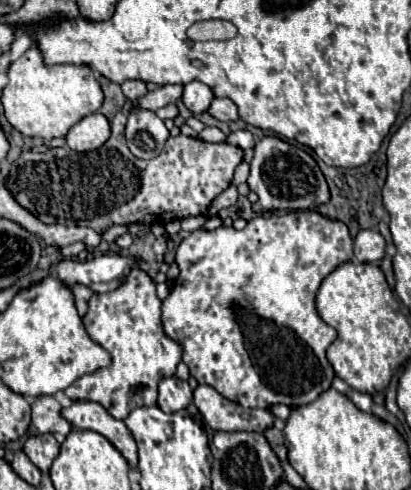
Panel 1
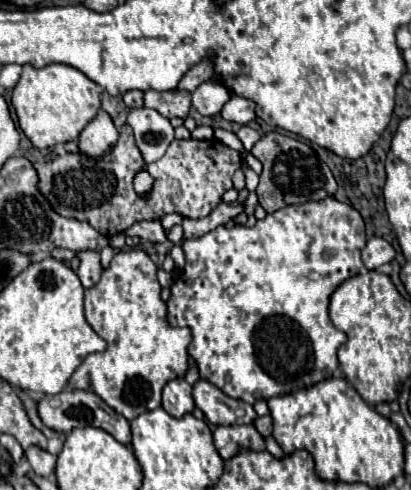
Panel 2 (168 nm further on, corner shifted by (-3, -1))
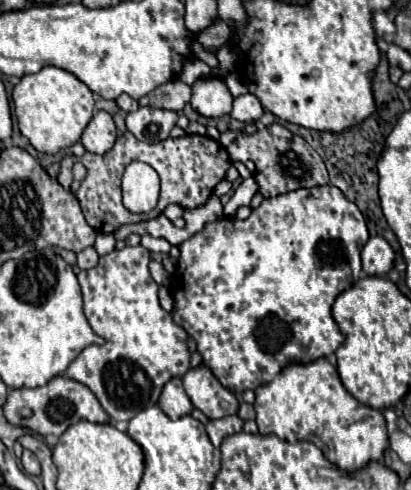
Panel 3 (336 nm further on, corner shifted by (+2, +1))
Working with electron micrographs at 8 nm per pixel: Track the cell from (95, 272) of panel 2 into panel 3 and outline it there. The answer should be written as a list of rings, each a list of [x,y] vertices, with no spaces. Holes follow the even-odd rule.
[[[88,246],[88,248],[84,248],[84,250],[78,254],[78,266],[80,266],[80,270],[94,268],[96,264],[98,264],[98,254],[96,254],[94,246]]]

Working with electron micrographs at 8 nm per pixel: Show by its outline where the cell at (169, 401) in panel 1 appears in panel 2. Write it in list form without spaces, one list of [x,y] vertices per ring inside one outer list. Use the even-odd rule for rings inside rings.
[[[181,378],[181,380],[171,380],[163,388],[163,408],[167,414],[181,418],[183,414],[191,412],[195,408],[193,396],[191,396],[191,386]]]

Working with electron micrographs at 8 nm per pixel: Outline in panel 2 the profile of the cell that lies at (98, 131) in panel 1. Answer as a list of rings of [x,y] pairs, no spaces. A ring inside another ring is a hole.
[[[103,110],[81,130],[77,138],[77,146],[81,154],[87,154],[91,158],[99,158],[105,152],[109,152],[117,142],[117,128],[111,120],[111,116]]]

